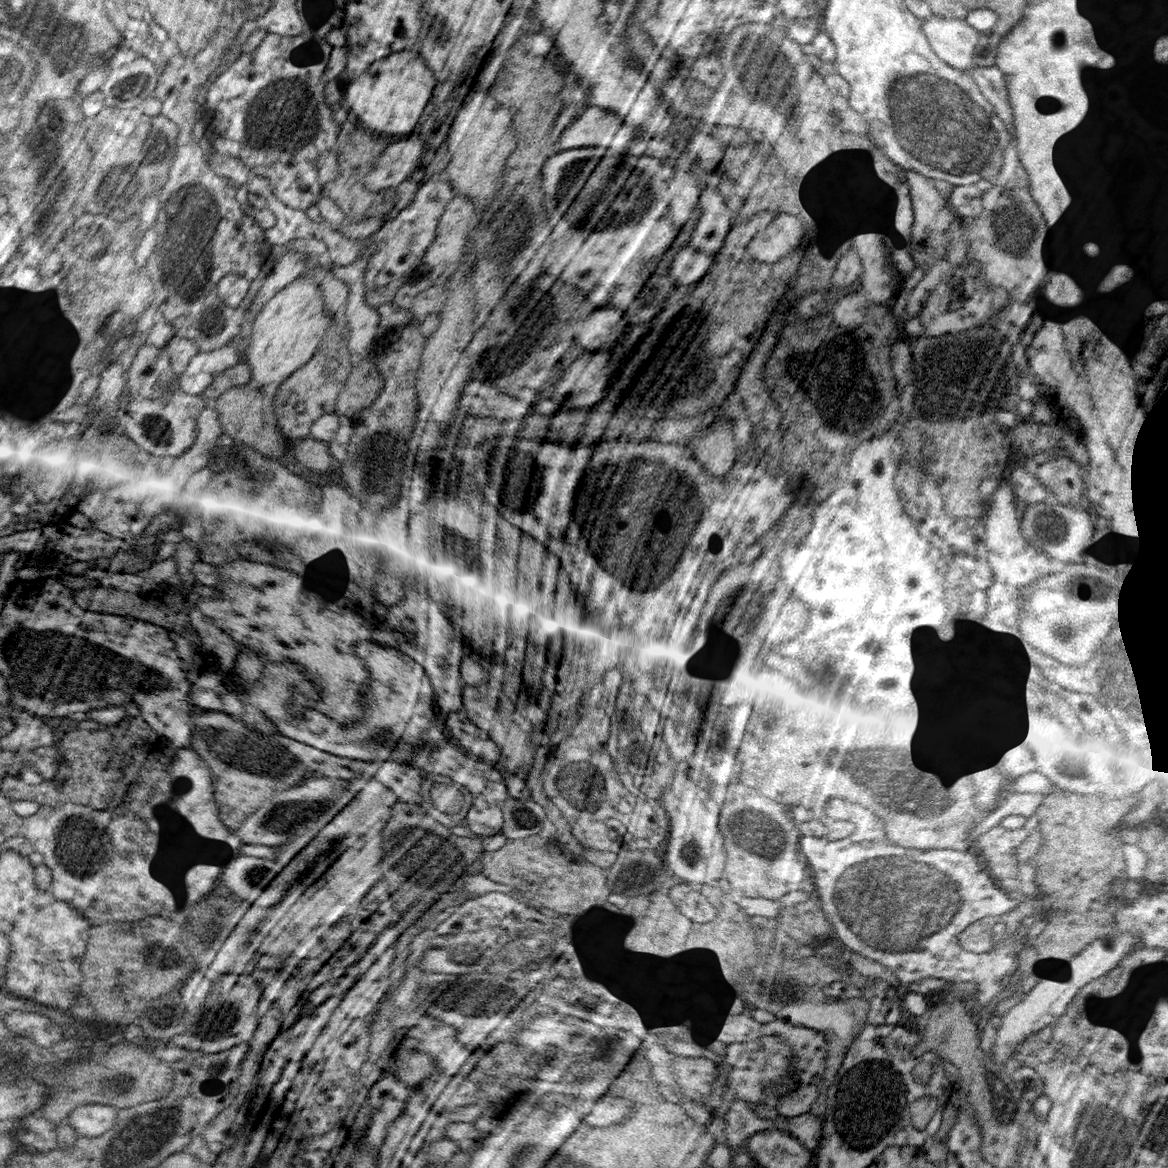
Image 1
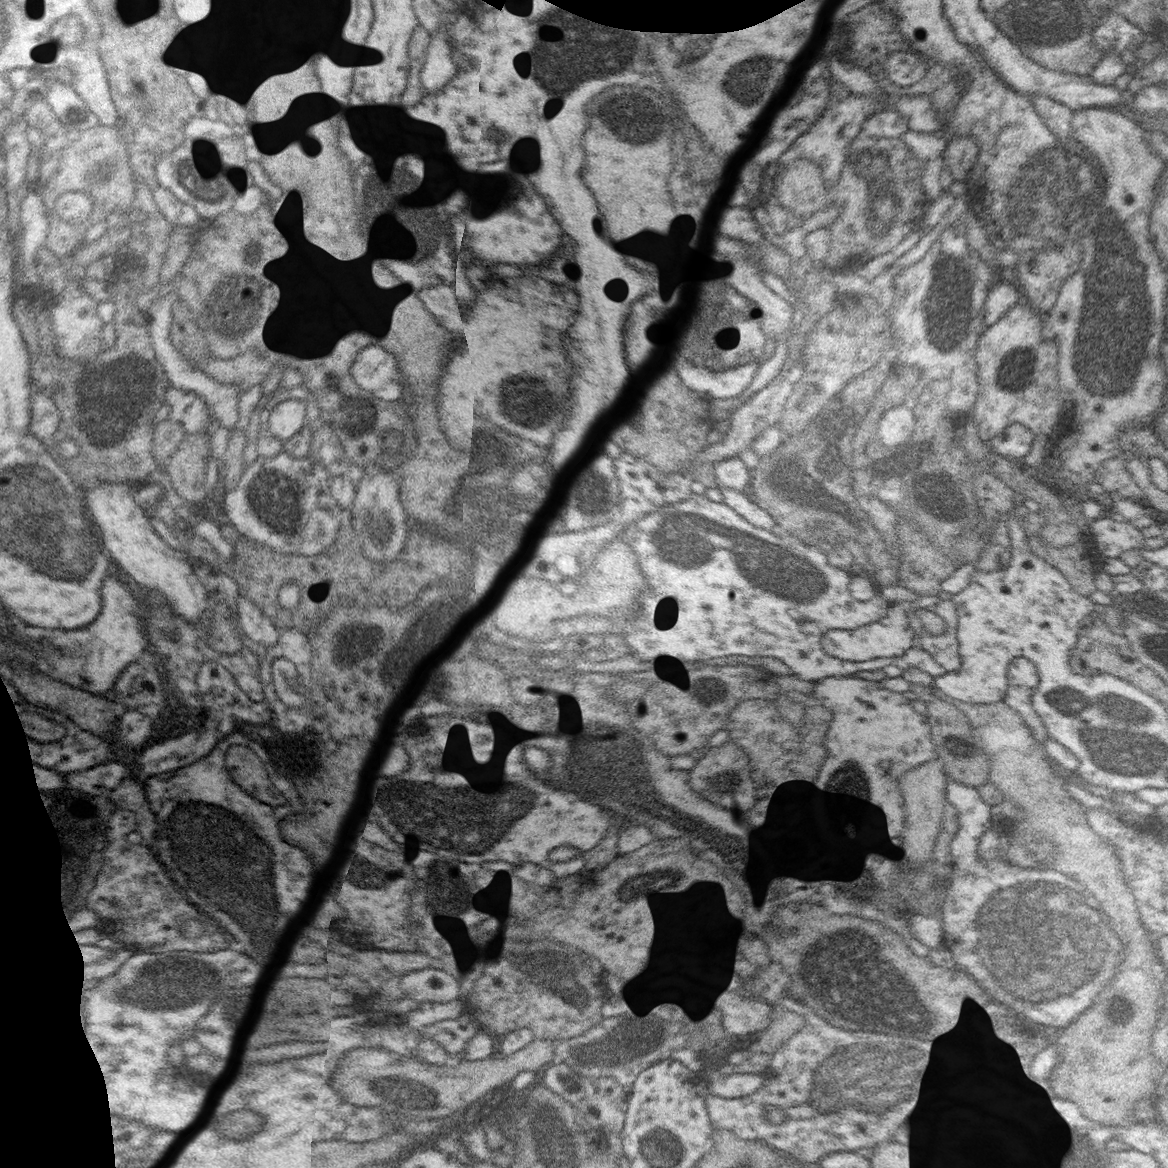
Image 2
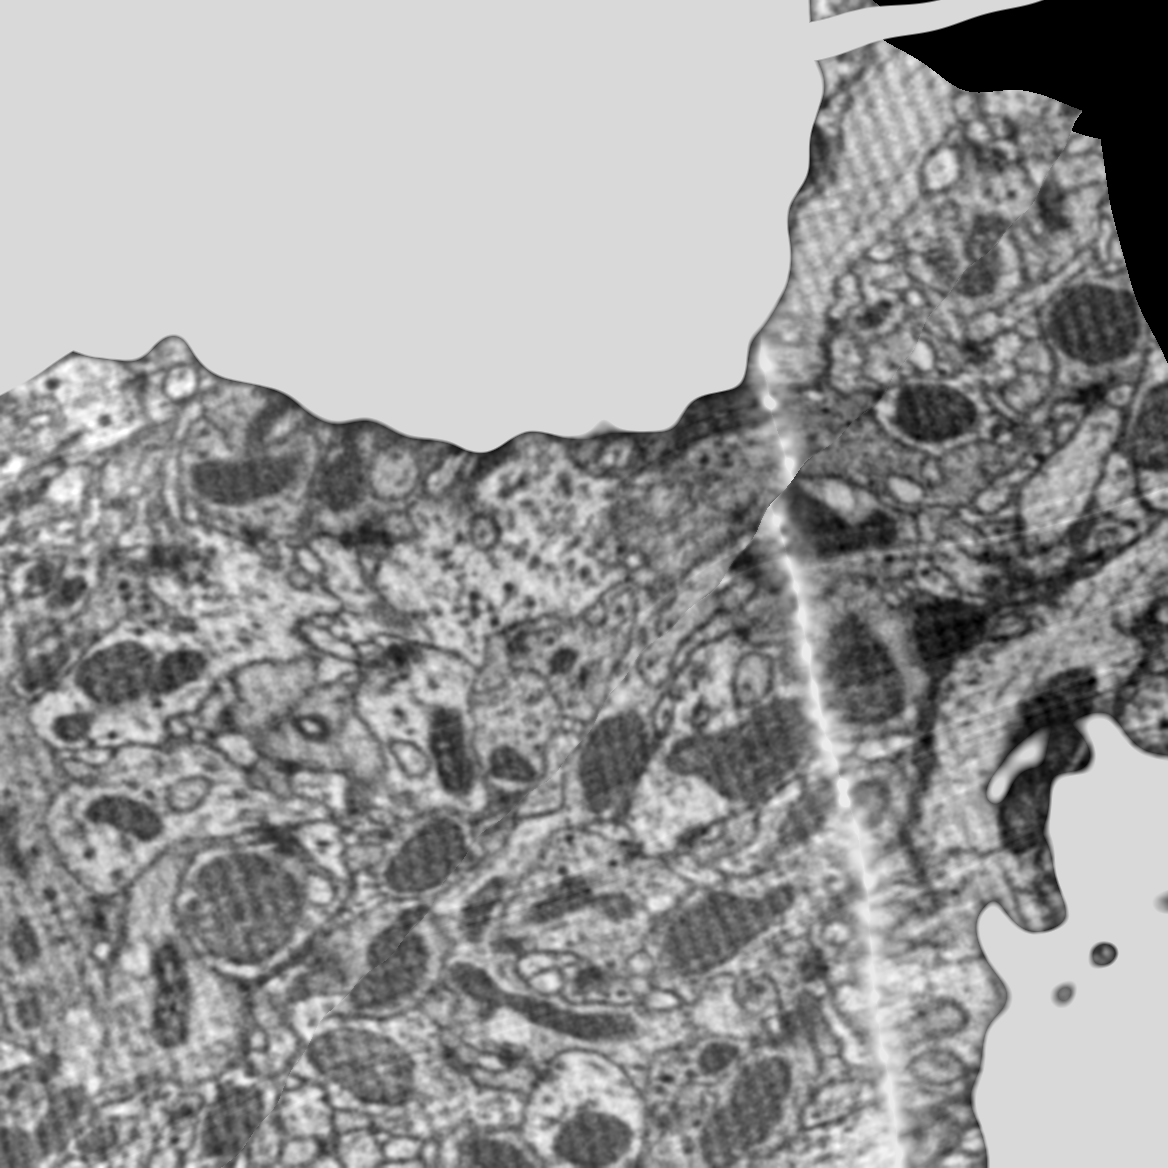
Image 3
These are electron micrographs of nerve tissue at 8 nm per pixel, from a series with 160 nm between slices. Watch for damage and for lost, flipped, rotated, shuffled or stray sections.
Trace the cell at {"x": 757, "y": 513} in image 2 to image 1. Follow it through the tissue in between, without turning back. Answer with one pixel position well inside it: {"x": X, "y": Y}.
{"x": 584, "y": 385}

